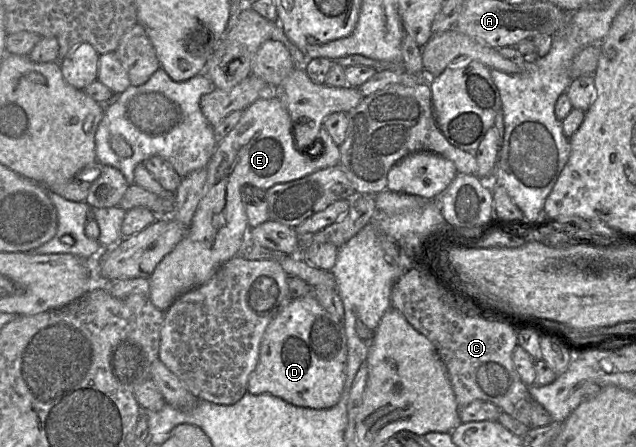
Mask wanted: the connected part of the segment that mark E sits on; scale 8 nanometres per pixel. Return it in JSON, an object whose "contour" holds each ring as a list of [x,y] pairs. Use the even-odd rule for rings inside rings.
{"contour":[[[264,94],[243,111],[236,126],[217,144],[206,167],[203,194],[186,235],[148,278],[149,299],[157,309],[165,312],[177,297],[207,283],[225,262],[238,255],[250,229],[241,198],[245,186],[266,191],[276,184],[295,181],[339,165],[339,146],[324,126],[320,128],[318,140],[322,142],[319,145],[316,141],[312,156],[298,150],[292,119],[276,95]]]}

